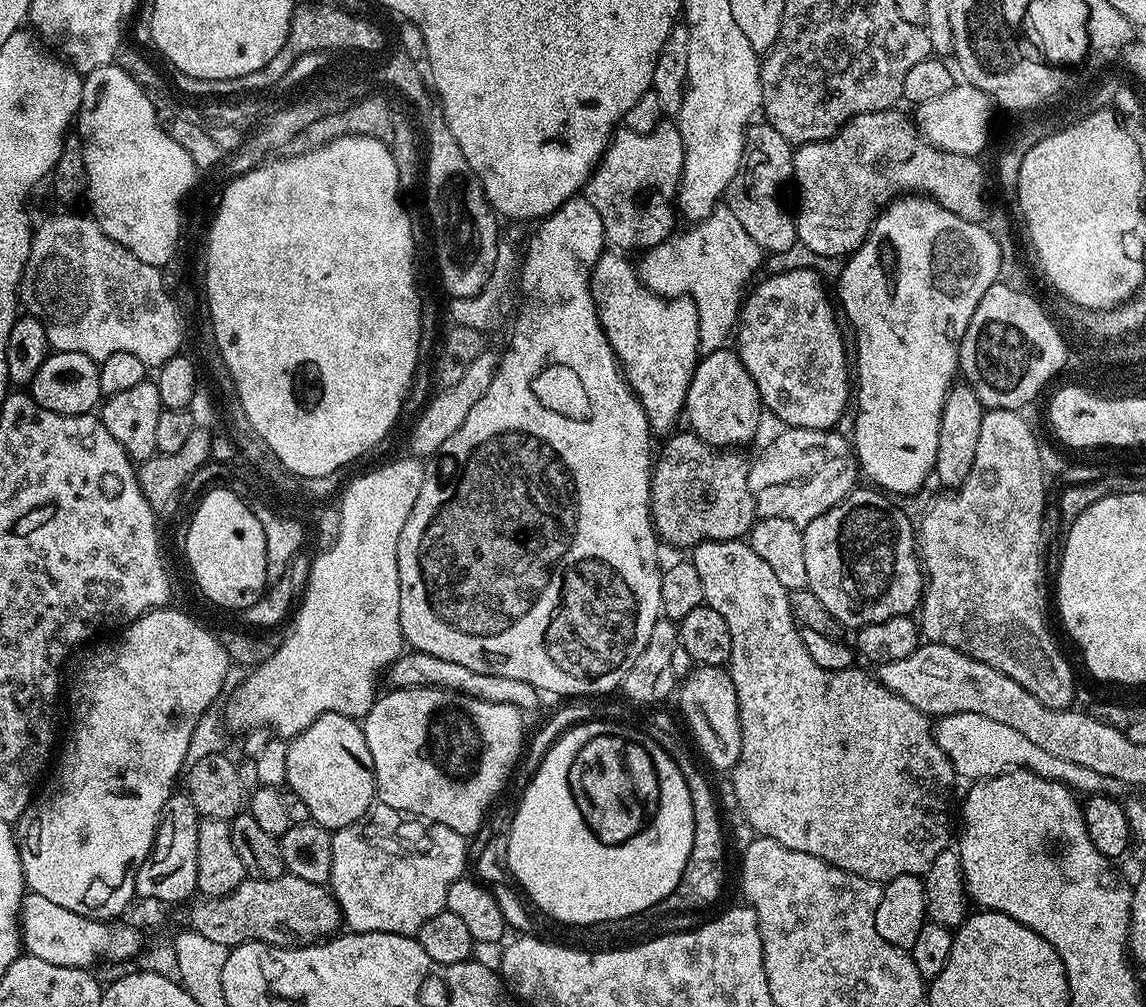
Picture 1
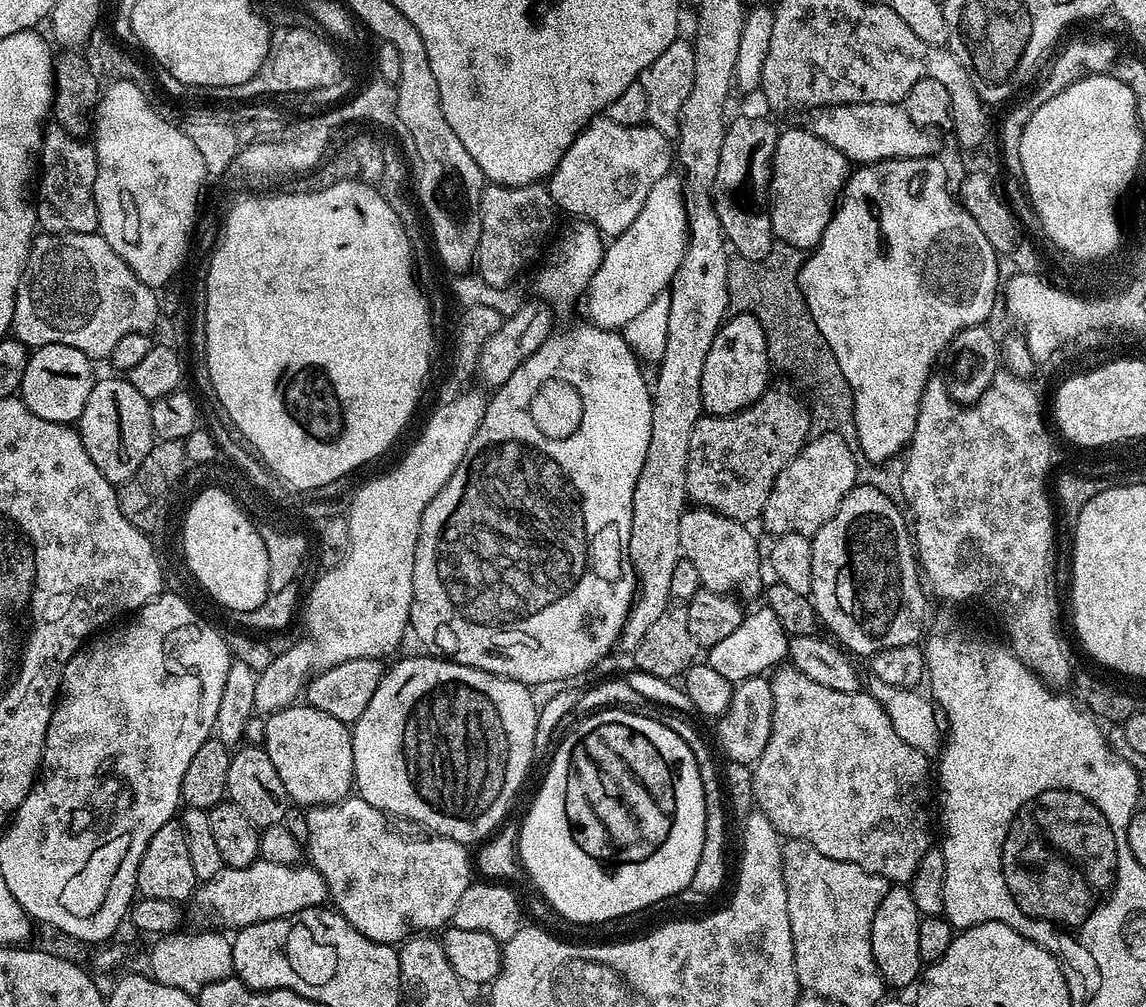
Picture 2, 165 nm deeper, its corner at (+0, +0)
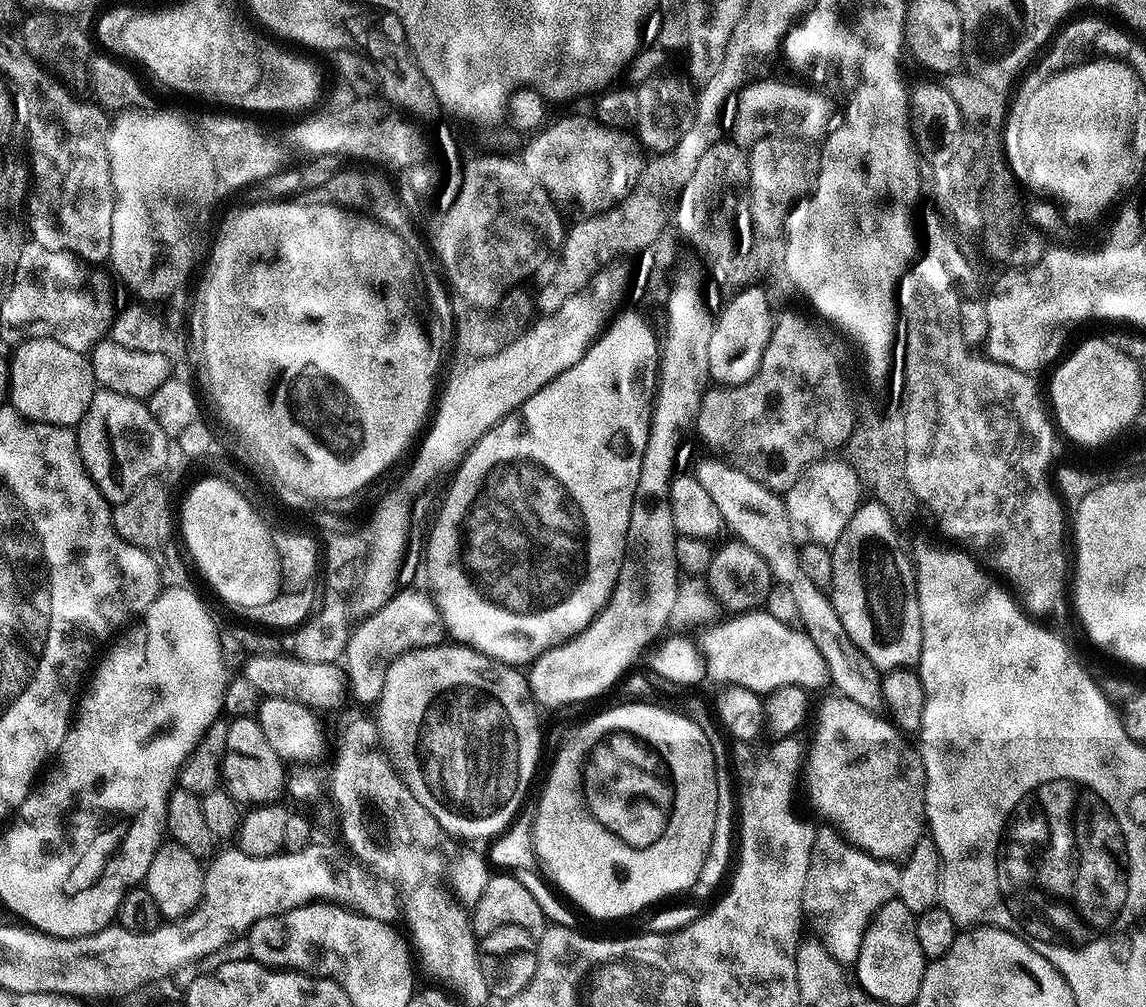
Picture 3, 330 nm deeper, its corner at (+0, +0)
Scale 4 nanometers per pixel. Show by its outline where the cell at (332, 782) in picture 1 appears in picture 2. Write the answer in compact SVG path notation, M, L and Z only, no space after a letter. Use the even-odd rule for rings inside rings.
M293 706L271 713L266 719L266 738L262 746L266 754L270 754L270 762L274 762L274 770L278 770L278 778L282 778L282 786L286 786L286 794L293 805L338 804L348 799L353 791L354 750L349 725L338 718L330 718L330 714L322 710Z

